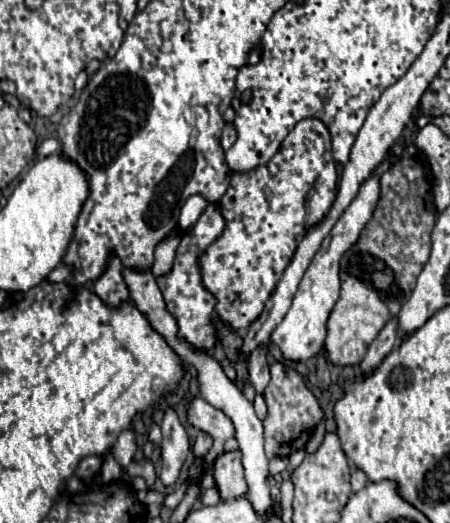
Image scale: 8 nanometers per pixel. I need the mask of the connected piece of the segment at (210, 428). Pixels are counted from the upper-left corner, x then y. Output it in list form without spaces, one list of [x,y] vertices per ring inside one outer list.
[[[195,397],[189,405],[189,423],[201,431],[207,431],[213,437],[213,447],[205,457],[205,461],[211,461],[213,465],[213,461],[223,453],[223,443],[229,437],[235,437],[235,429],[231,431],[231,419],[225,417],[225,413],[221,413],[213,405],[209,405],[205,399]]]

